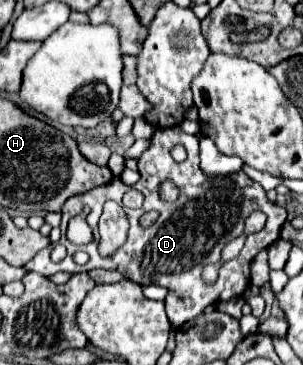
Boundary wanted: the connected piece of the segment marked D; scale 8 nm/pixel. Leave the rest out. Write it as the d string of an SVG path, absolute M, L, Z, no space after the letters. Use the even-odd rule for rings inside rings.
M171 126L171 128L157 128L155 134L151 136L151 144L149 148L143 152L143 156L139 158L139 170L141 170L141 180L137 182L137 190L145 196L143 208L141 210L125 210L127 218L129 218L129 236L125 240L125 244L111 256L101 256L99 254L99 232L97 232L97 222L99 216L103 212L103 204L107 200L115 200L121 204L123 192L119 194L119 188L123 190L123 182L121 180L111 180L105 186L99 186L97 190L83 194L83 196L73 196L63 204L63 222L61 222L61 234L65 234L67 230L67 222L77 216L83 206L89 206L91 212L87 216L89 226L93 226L93 234L95 240L87 246L81 246L81 250L85 250L91 256L91 262L87 266L79 266L73 260L73 254L79 250L77 246L73 246L71 242L67 242L67 258L59 264L53 264L49 254L51 248L47 246L45 250L37 252L33 260L27 262L25 270L33 270L39 272L43 276L51 276L55 272L69 272L69 274L77 274L77 272L89 272L93 268L107 268L107 270L117 270L121 274L125 274L125 278L137 282L137 284L157 284L167 288L168 295L164 300L165 311L174 328L179 328L185 322L193 320L197 314L203 312L205 306L215 304L215 302L223 302L223 300L231 300L235 296L243 296L243 292L249 288L249 266L253 262L253 258L269 248L281 232L281 224L287 220L287 210L269 202L265 196L265 190L261 188L261 184L257 184L255 180L251 180L243 170L229 174L229 176L207 176L201 168L199 168L199 138L185 134L179 126ZM175 144L183 144L189 152L189 160L185 164L177 164L169 150ZM165 180L171 182L181 182L179 188L179 196L175 202L163 202L159 196L159 188ZM155 210L159 212L159 218L153 226L149 228L141 228L139 218L147 212ZM261 210L267 214L267 224L263 226L263 230L249 234L243 246L243 252L233 258L233 260L223 260L221 258L221 250L223 246L241 236L245 230L245 220L251 212ZM207 264L219 264L219 278L215 284L207 286L201 280L201 270Z

